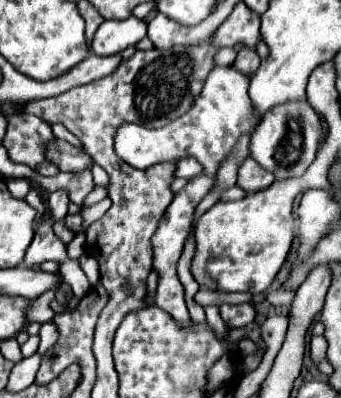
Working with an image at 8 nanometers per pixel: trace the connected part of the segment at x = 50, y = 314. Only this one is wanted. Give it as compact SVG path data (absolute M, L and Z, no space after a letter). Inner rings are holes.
M54 287L33 301L31 307L27 310L28 322L35 321L43 324L54 318L55 312L51 309L49 304L55 299L57 290L58 287Z

